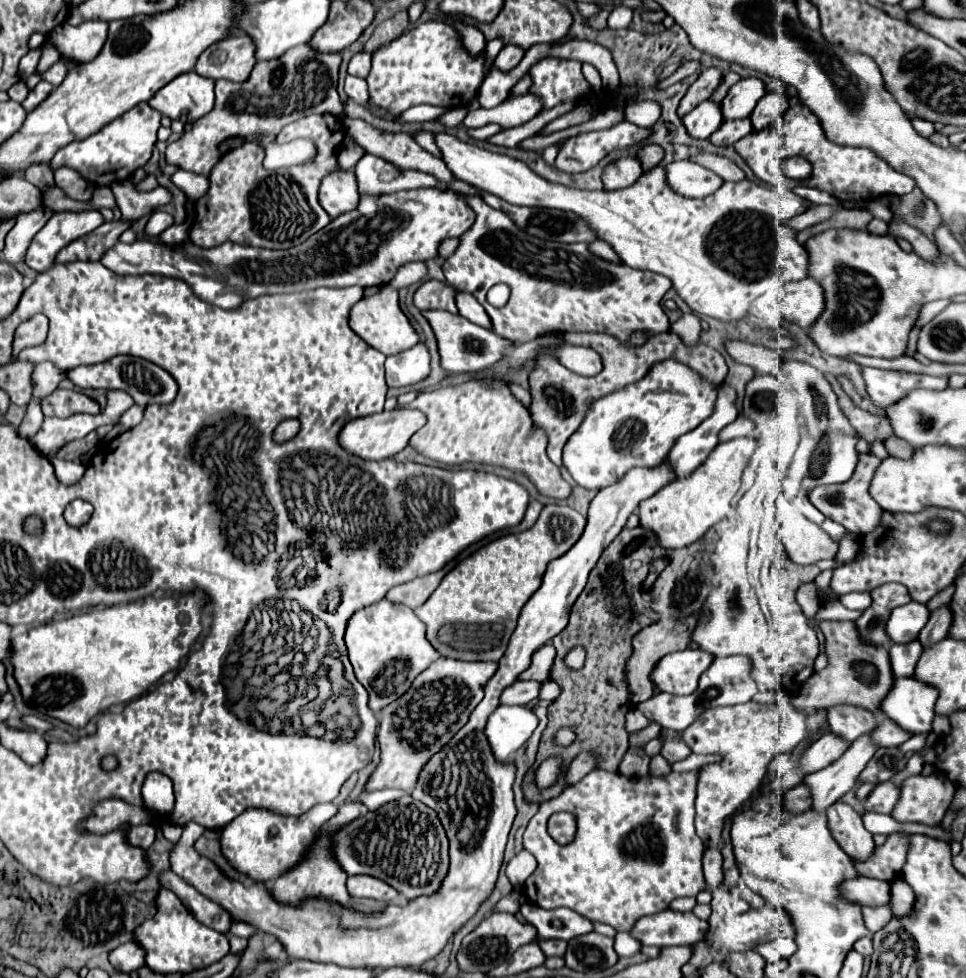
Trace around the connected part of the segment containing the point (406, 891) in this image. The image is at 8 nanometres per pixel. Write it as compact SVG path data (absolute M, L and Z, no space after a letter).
M403 795L343 827L343 841L333 843L333 855L347 875L371 875L389 883L407 899L433 895L449 871L449 841L433 809Z

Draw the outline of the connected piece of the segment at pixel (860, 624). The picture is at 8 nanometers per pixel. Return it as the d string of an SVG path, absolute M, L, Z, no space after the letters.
M885 583L871 593L873 603L871 607L855 621L857 633L865 643L871 645L891 645L891 639L885 631L885 623L891 615L891 611L899 605L909 603L909 591L901 583Z

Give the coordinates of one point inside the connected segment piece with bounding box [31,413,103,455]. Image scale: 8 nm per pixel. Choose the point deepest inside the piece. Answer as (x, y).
(55, 432)

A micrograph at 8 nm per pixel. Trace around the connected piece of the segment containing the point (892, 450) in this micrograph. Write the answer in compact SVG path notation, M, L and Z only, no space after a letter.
M891 437L885 441L885 447L889 451L889 455L897 457L897 459L911 459L913 457L913 447L909 447L909 443L905 443L903 439L897 439L897 437Z

